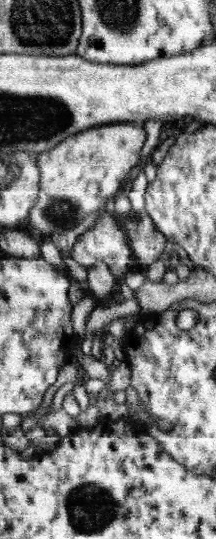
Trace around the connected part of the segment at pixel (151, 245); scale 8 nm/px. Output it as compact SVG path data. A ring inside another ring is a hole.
M145 212L139 218L131 218L131 222L127 224L127 234L133 246L133 254L141 266L149 266L159 260L167 238L153 226L151 218Z

